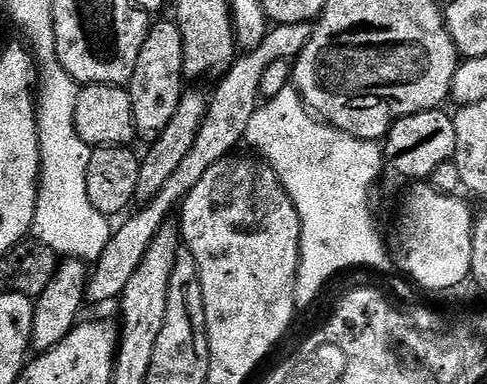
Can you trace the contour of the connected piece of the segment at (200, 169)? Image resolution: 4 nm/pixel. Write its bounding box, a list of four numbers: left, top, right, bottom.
[86,23,314,303]

